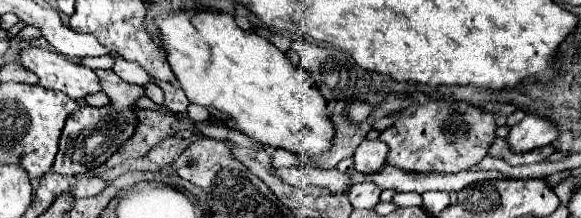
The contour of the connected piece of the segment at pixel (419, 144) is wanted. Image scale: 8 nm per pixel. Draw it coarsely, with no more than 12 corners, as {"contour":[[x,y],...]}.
{"contour":[[433,100],[379,134],[405,172],[453,174],[487,156],[497,116]]}

